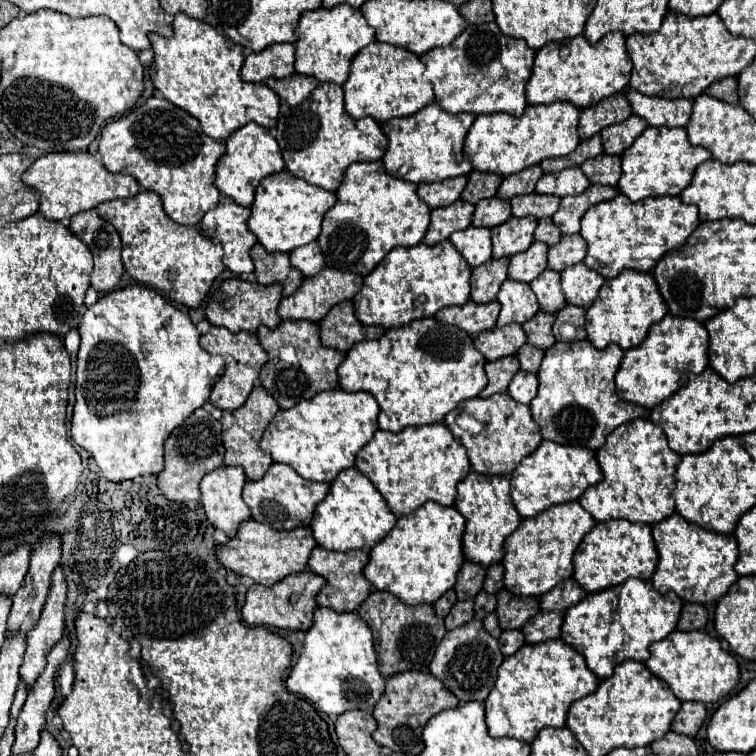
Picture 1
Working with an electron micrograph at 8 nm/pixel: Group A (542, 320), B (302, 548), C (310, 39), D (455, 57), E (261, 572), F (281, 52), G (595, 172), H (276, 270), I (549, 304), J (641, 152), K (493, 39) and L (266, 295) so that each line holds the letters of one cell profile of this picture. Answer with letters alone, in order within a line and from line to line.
A
B E
C
D K
F
G
H
I
J
L

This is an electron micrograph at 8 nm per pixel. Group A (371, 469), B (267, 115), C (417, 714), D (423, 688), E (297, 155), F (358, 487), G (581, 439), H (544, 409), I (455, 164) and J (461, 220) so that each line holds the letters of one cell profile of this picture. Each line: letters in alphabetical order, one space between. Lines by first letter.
A
B
C D
E
F
G H
I
J

